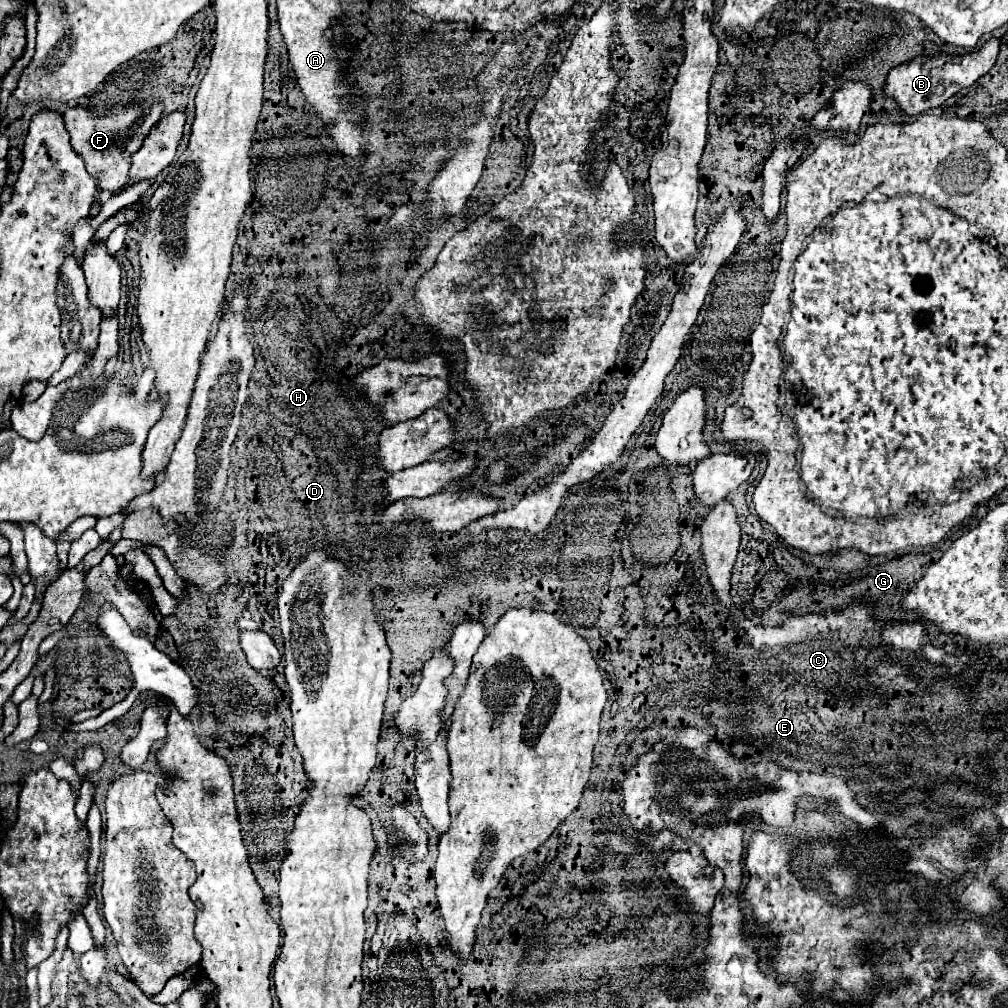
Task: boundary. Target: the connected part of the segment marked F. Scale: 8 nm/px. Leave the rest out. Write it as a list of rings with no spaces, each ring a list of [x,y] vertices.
[[[131,106],[131,108],[113,108],[105,116],[93,116],[85,108],[73,108],[73,110],[67,110],[63,114],[65,128],[71,134],[71,146],[73,146],[73,150],[83,156],[87,172],[93,178],[99,180],[99,186],[103,190],[115,192],[115,190],[119,190],[127,182],[131,158],[123,158],[121,156],[121,152],[125,148],[125,144],[121,142],[121,138],[127,134],[127,130],[131,128],[131,124],[141,116],[141,112],[143,112],[141,106]]]

